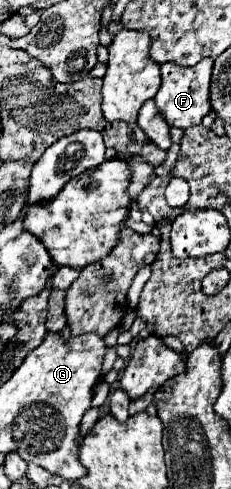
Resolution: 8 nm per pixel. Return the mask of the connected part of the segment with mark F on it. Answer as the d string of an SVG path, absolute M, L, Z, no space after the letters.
M208 56L204 60L200 60L196 66L176 66L174 62L166 62L160 66L162 72L162 86L156 94L156 106L160 110L160 114L164 116L164 120L170 126L182 128L186 130L188 126L196 126L202 122L202 118L206 114L210 114L212 106L210 106L210 76L212 76L212 66L214 66L214 58Z

